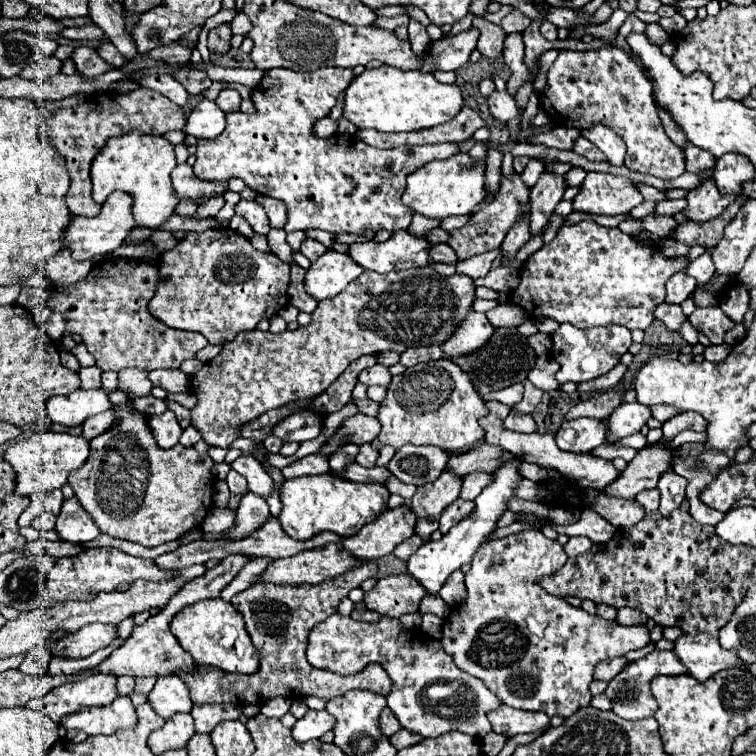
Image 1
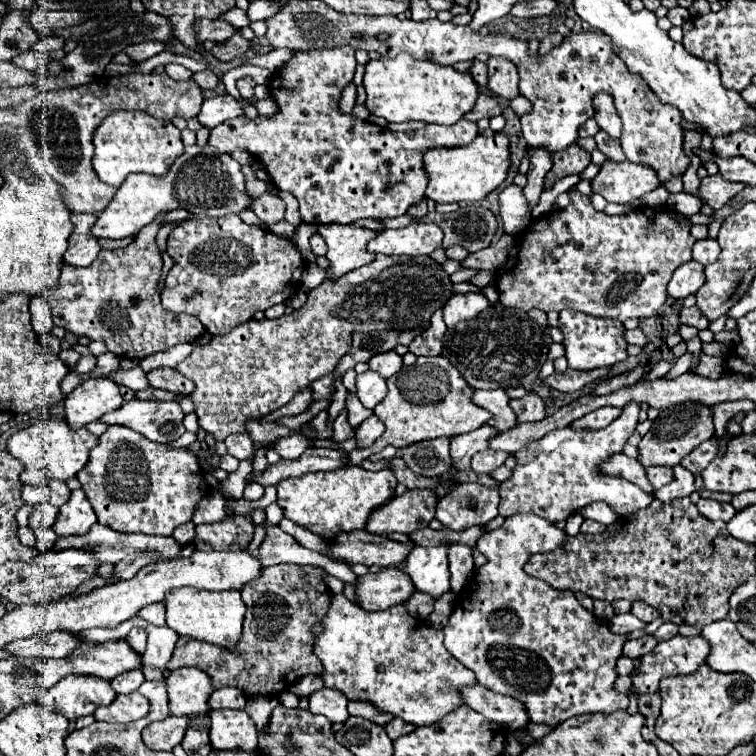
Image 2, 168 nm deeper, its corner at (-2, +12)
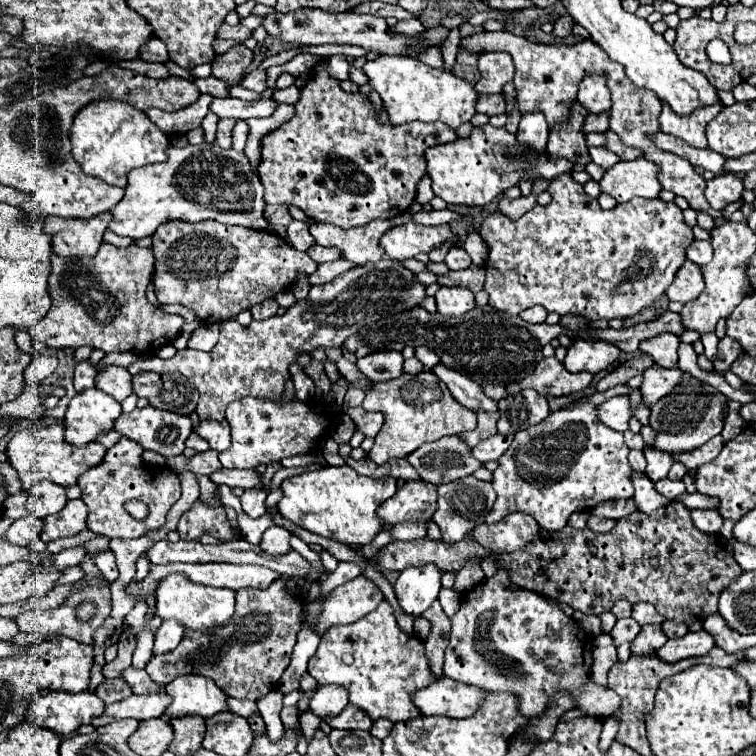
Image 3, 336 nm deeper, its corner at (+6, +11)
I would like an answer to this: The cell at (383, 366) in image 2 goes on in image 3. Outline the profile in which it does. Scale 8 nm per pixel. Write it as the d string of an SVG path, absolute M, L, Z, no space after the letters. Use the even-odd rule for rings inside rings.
M376 351L372 355L358 359L356 365L362 371L362 375L368 377L372 383L380 383L400 377L404 357L398 351Z

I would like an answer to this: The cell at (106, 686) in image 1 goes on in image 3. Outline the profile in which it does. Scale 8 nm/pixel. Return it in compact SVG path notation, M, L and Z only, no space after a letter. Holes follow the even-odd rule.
M84 691L76 697L68 697L68 693L48 693L48 697L40 697L40 701L30 705L26 721L58 735L70 735L76 733L80 725L90 725L102 711L104 703L96 693Z

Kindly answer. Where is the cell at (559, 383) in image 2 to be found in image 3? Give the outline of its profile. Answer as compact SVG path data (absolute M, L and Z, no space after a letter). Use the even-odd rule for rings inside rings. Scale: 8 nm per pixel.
M544 357L534 373L518 383L518 389L534 389L544 395L570 395L586 389L592 381L590 373L568 373L556 357Z

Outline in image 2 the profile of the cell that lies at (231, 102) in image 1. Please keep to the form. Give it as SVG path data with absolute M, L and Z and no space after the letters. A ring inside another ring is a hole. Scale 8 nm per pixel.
M240 78L240 80L236 82L236 86L238 86L238 92L242 94L242 98L252 98L252 96L254 96L254 86L256 86L256 82L254 82L252 78Z

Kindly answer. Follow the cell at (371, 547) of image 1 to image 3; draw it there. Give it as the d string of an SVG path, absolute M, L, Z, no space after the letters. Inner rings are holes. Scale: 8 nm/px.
M408 481L398 493L380 505L378 513L384 517L386 525L394 525L396 521L422 519L430 521L436 511L436 487L426 481Z

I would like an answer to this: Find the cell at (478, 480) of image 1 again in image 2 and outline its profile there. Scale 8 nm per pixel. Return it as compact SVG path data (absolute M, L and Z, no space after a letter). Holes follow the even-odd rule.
M478 452L472 456L472 470L476 474L492 474L496 468L500 468L506 462L508 454L506 452Z

